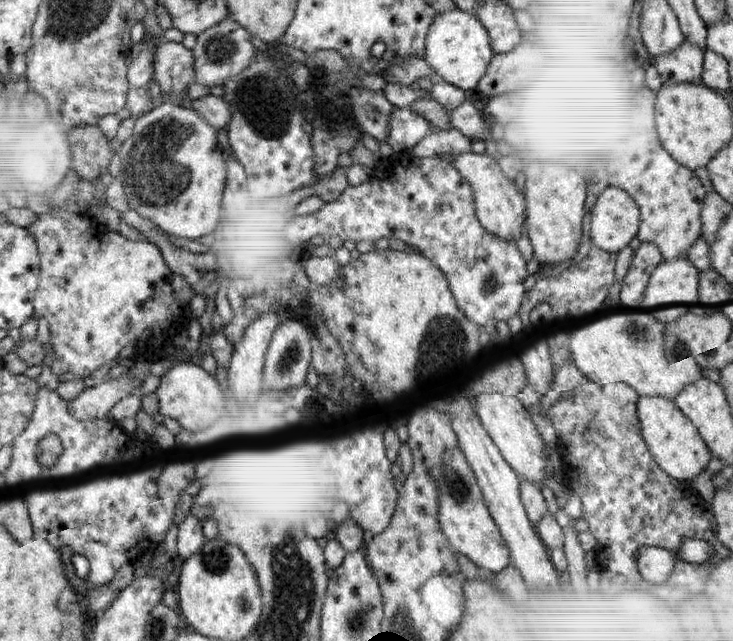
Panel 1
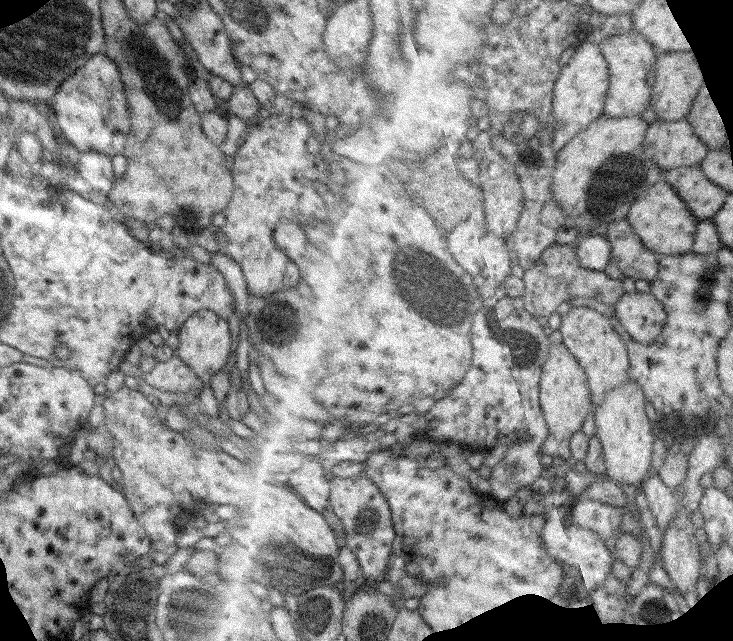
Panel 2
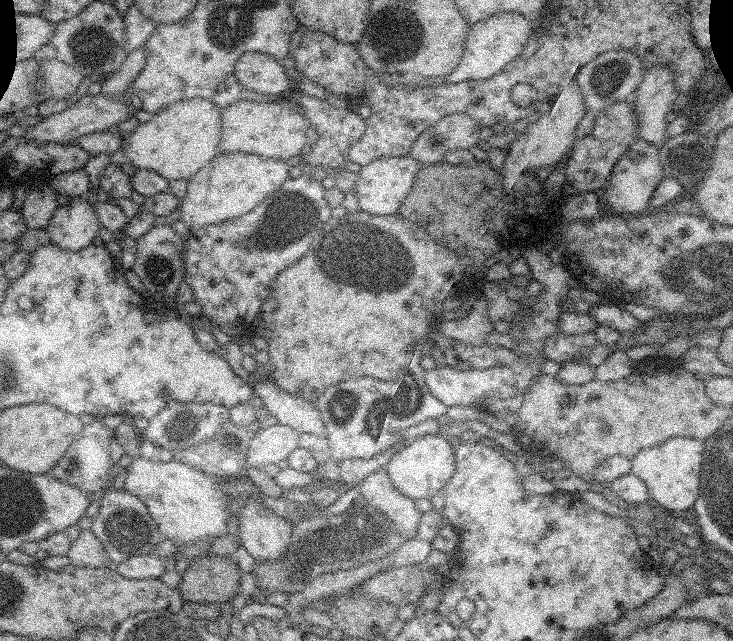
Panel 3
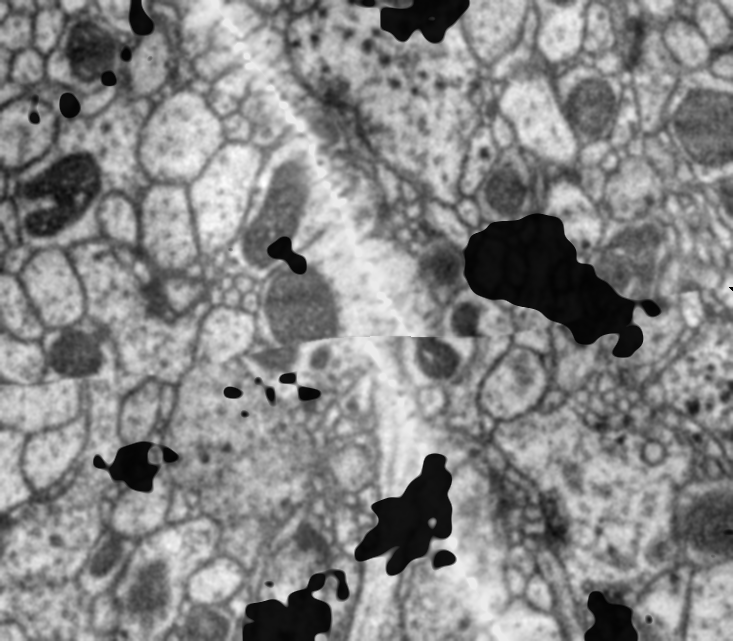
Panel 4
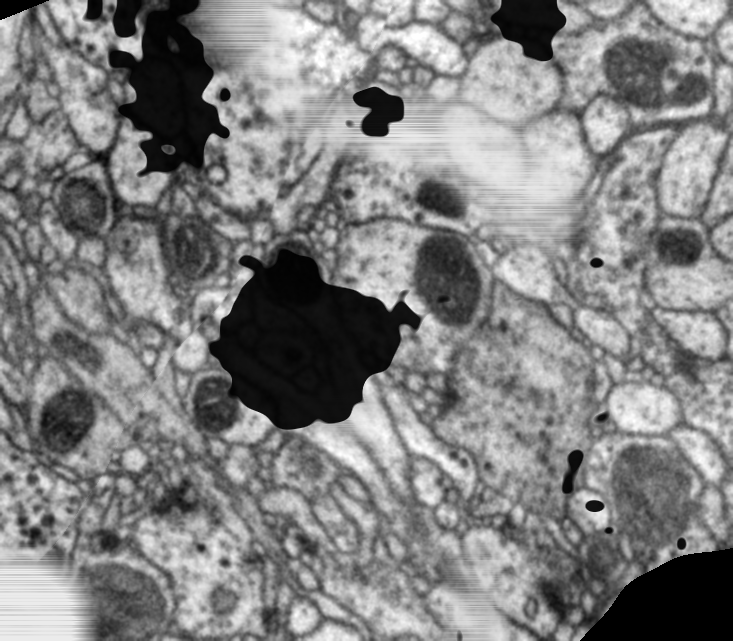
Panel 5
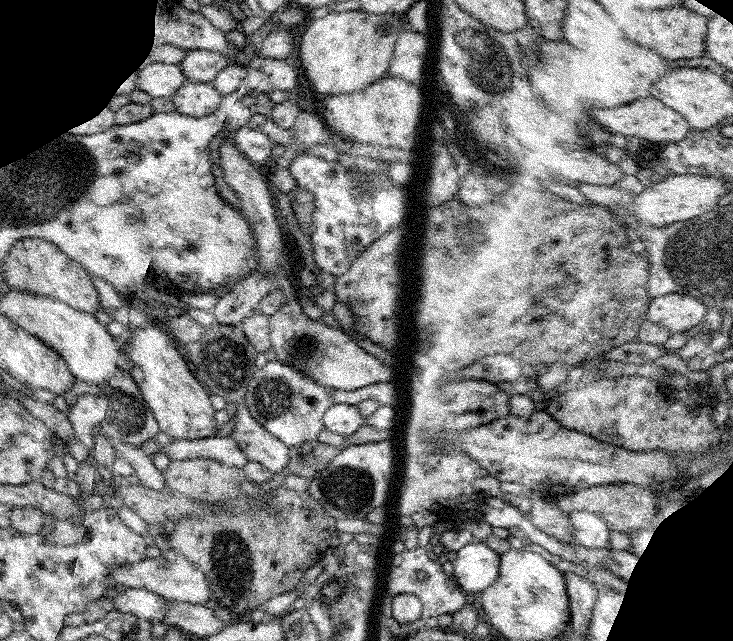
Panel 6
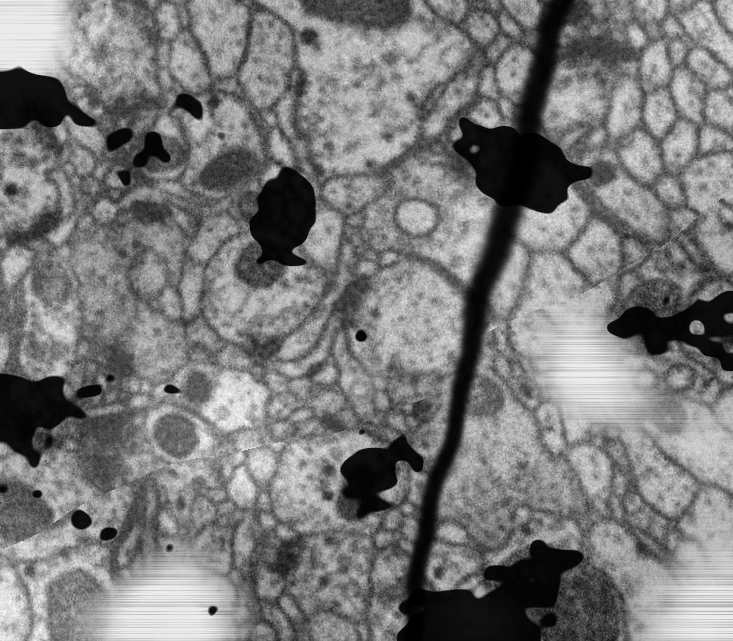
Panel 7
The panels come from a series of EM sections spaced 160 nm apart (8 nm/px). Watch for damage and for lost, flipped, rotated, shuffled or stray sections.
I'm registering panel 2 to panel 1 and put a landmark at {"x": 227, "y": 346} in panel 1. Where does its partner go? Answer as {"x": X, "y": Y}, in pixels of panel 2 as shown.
{"x": 247, "y": 375}

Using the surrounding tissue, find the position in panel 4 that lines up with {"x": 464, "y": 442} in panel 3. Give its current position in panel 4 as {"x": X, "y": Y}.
{"x": 487, "y": 423}

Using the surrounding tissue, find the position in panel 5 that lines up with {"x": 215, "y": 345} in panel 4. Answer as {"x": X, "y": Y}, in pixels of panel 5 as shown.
{"x": 540, "y": 280}

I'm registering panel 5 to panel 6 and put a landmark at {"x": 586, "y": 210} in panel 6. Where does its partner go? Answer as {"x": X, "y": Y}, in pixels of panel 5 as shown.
{"x": 594, "y": 376}

